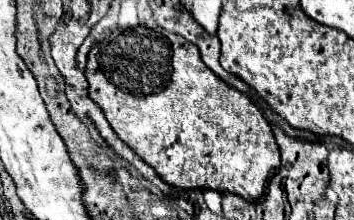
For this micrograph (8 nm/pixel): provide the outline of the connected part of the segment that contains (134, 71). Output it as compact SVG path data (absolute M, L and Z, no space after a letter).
M139 25L125 29L93 45L85 77L89 81L89 97L103 109L117 135L171 187L217 189L257 201L265 191L267 179L279 171L279 147L259 107L245 93L223 83L201 61L199 49L185 37L161 27Z

